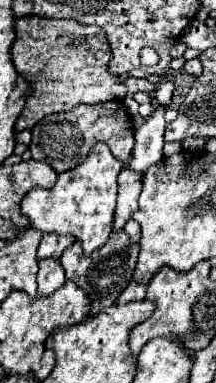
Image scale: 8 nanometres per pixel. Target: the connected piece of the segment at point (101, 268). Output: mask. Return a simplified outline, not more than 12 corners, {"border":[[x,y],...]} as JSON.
{"border":[[124,232],[90,256],[74,242],[66,278],[106,308],[132,280],[138,244]]}

